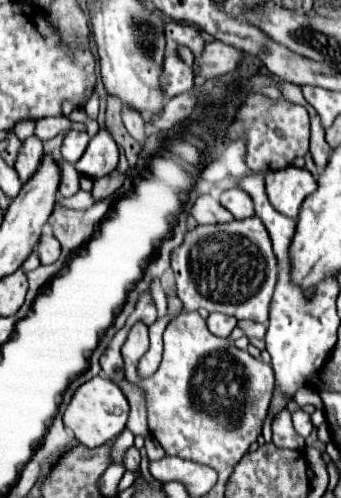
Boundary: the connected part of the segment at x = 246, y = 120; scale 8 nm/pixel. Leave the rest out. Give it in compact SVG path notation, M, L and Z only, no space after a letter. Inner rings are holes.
M250 93L248 101L240 107L230 137L246 133L246 165L252 171L278 171L294 163L296 157L308 155L310 145L310 119L302 105L294 105L286 99L270 99L262 93Z

